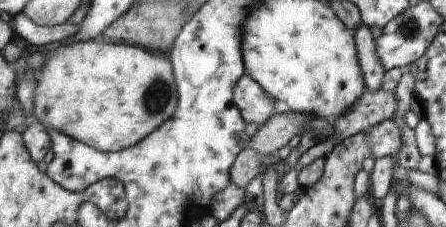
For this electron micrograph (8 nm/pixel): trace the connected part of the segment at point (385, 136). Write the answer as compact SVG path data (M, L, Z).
M384 120L367 130L368 143L374 154L373 158L395 157L403 145L401 142L401 131L394 120Z

